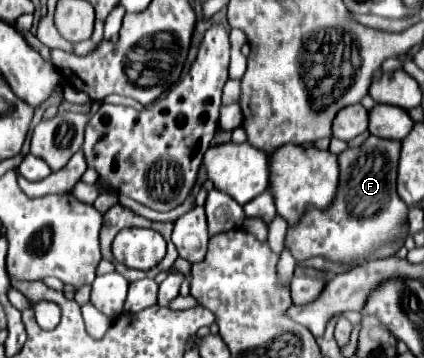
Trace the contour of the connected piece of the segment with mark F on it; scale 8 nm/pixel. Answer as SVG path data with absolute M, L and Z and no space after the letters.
M370 136L360 148L348 148L338 156L340 162L340 190L336 194L336 206L332 210L308 210L308 218L296 226L296 230L288 228L286 248L292 250L294 258L302 262L312 256L326 256L332 262L356 262L356 258L364 258L372 246L380 246L380 242L390 242L392 238L404 238L408 226L408 206L396 194L396 164L400 154L400 142L384 140Z

